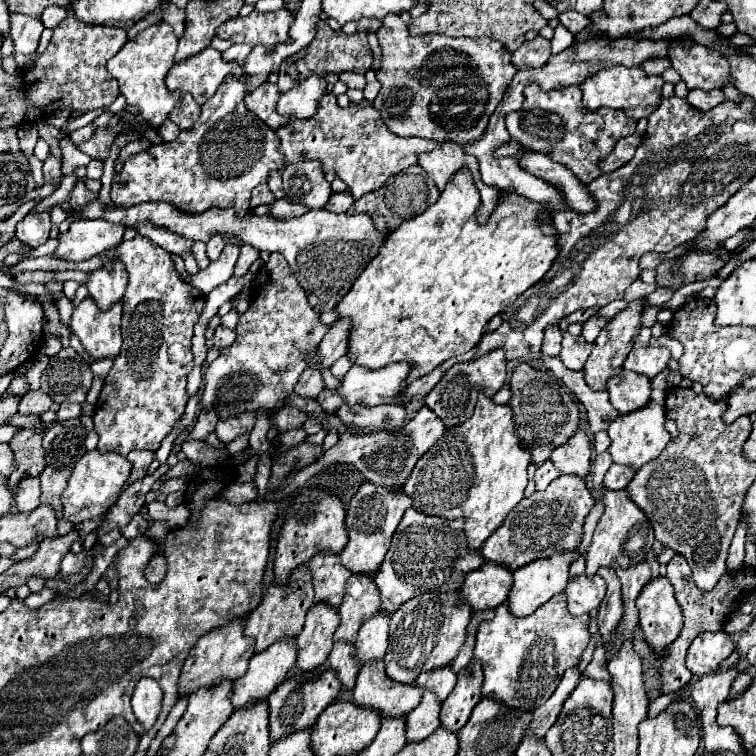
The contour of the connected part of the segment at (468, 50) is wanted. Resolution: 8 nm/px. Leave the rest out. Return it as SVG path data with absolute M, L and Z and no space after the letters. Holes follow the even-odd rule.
M386 15L386 19L382 21L382 27L378 29L376 35L378 35L378 41L380 41L380 47L382 47L382 61L380 61L380 69L376 71L376 79L380 81L382 87L380 87L380 93L378 93L378 97L374 99L372 105L380 111L384 123L388 125L388 129L390 129L392 133L396 133L396 135L400 135L400 137L450 139L450 141L460 143L460 145L470 143L470 141L474 141L474 139L480 139L480 137L484 135L484 131L486 131L486 127L488 127L490 115L494 113L494 109L496 109L498 103L502 101L502 95L504 95L506 87L510 85L510 81L512 81L514 73L516 73L516 67L514 67L512 61L510 61L510 53L508 53L500 43L496 43L494 39L488 39L488 37L480 37L480 39L458 37L458 39L454 39L454 37L446 37L446 35L438 35L438 33L434 33L434 35L410 35L406 23L404 23L400 17L396 17L396 15ZM474 55L478 55L478 63L472 61Z

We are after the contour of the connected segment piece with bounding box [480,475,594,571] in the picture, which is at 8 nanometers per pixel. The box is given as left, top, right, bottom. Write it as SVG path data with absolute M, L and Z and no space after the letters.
M560 475L544 491L536 491L526 503L516 507L514 517L508 517L480 547L486 561L502 563L516 571L540 557L548 557L556 551L572 551L582 541L582 525L592 511L594 499L578 475Z

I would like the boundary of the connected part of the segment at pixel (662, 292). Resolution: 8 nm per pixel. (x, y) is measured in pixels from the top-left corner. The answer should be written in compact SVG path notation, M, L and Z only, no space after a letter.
M658 287L654 293L648 295L648 299L650 299L652 305L664 305L668 299L672 299L672 295L674 295L676 289L678 287Z

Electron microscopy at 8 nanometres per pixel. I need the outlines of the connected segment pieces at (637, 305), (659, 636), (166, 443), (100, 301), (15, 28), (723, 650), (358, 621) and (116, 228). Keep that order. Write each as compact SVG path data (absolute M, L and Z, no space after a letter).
M646 297L642 299L636 299L636 301L630 301L626 305L624 311L620 311L618 315L614 315L600 331L600 335L596 337L594 341L594 349L584 365L584 379L586 383L598 391L598 389L606 389L606 381L612 377L612 375L618 375L622 371L622 363L626 359L626 355L632 351L634 347L634 339L636 335L640 333L640 327L642 327L642 311L650 307L650 303L646 301Z
M662 575L652 577L650 583L642 587L636 607L646 641L662 655L666 645L670 645L682 629L682 609L674 597L672 583Z
M178 429L178 431L172 431L170 434L168 434L162 443L160 444L159 449L156 451L156 459L159 461L159 463L163 464L166 463L167 458L169 454L171 453L171 449L173 446L174 440L178 437L178 435L183 431L184 429Z
M106 261L102 269L90 273L86 287L100 311L108 311L114 303L122 301L128 287L128 273L120 261Z
M10 13L10 35L14 41L14 53L28 55L36 51L42 31L44 25L40 19L24 13Z
M716 631L716 633L700 633L686 657L686 667L692 671L692 675L704 675L710 671L716 671L718 663L724 661L730 653L734 651L734 643L726 631Z
M352 575L346 585L344 601L338 607L342 623L334 635L334 641L356 641L360 625L380 609L380 591L370 575Z
M76 219L68 233L58 237L60 245L54 255L68 261L84 261L118 247L124 229L124 225L108 223L106 219Z

